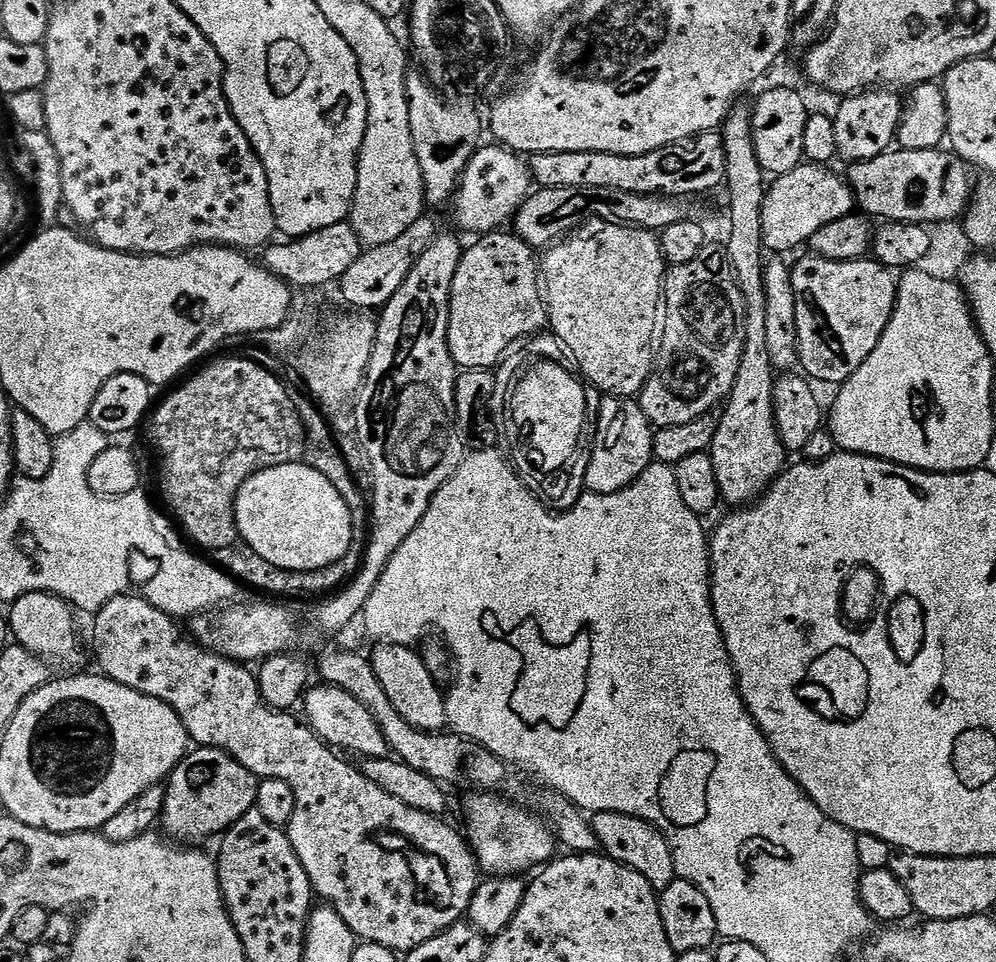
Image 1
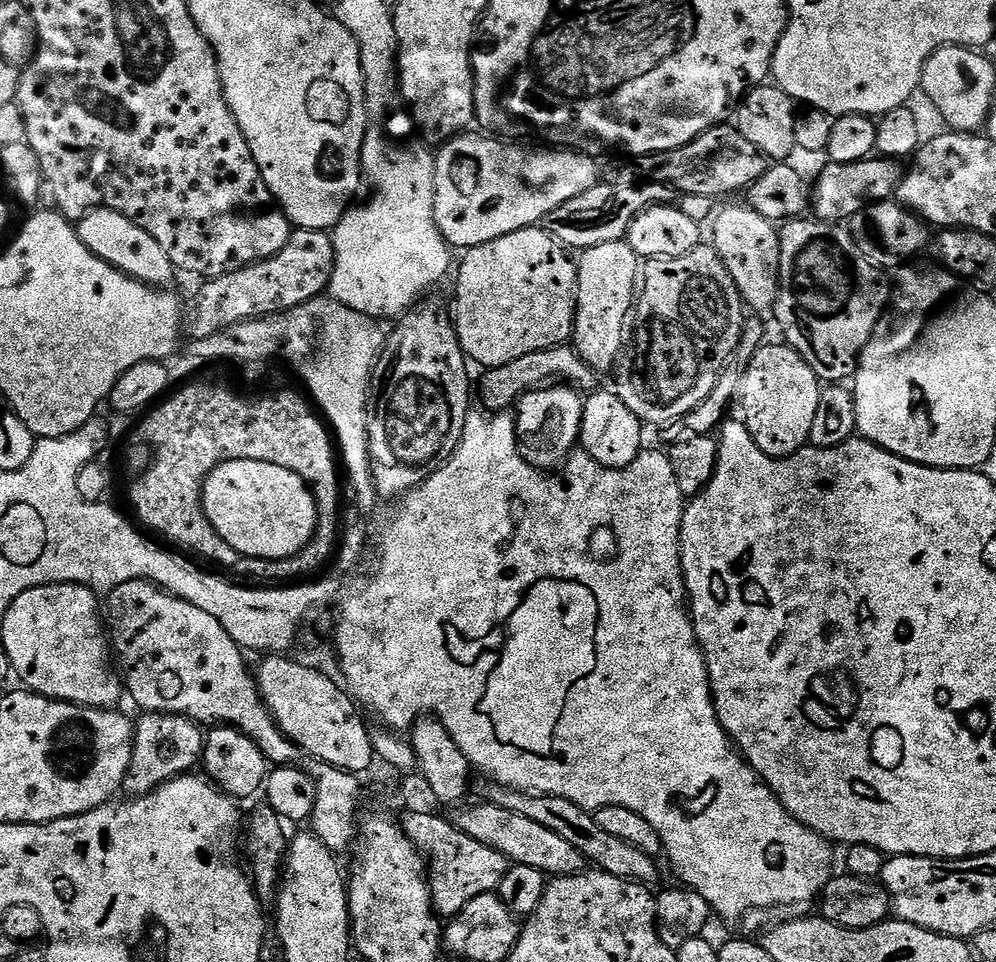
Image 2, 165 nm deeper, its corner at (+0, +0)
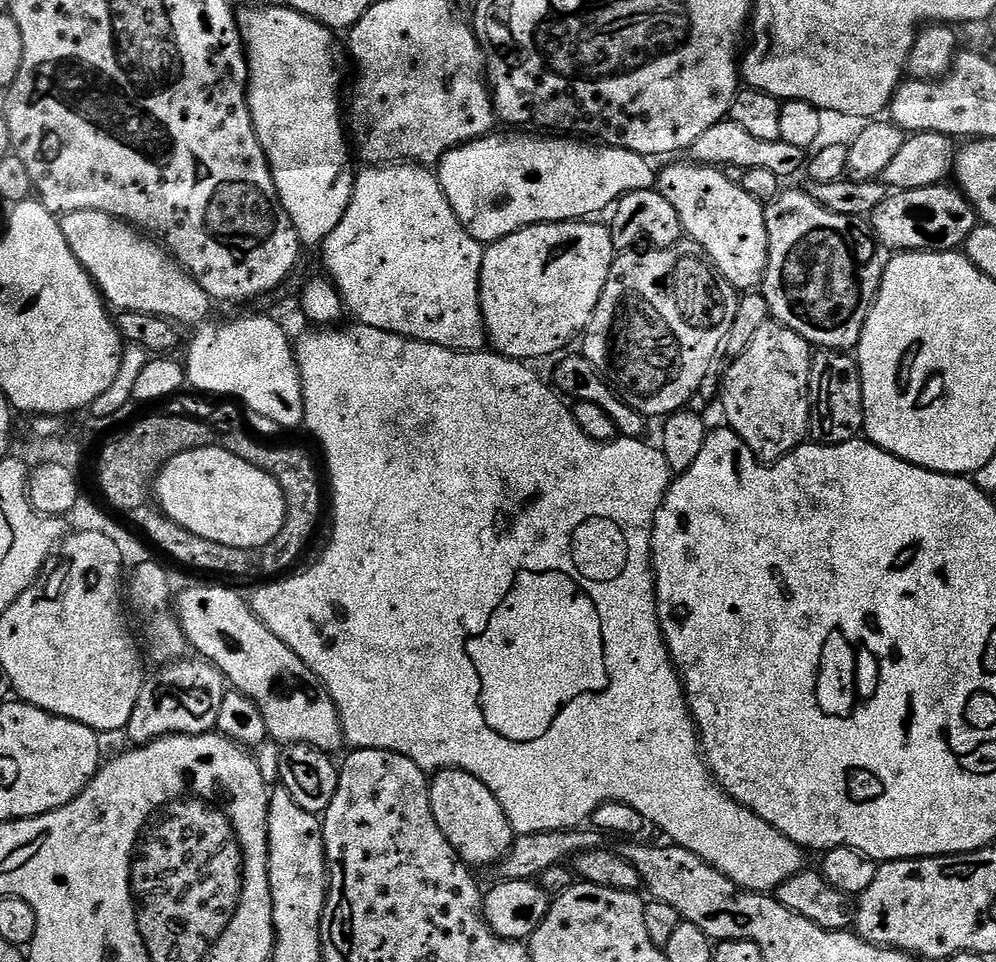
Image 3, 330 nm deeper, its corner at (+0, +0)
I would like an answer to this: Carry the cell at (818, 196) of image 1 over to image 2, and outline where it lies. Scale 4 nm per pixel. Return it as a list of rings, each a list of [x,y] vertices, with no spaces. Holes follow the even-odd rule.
[[[869,158],[849,164],[825,163],[820,177],[810,192],[810,208],[815,219],[825,222],[848,222],[868,204],[895,197],[896,187],[904,179],[901,161],[887,158]],[[901,167],[901,168],[900,168]],[[816,211],[816,212],[815,212]]]

